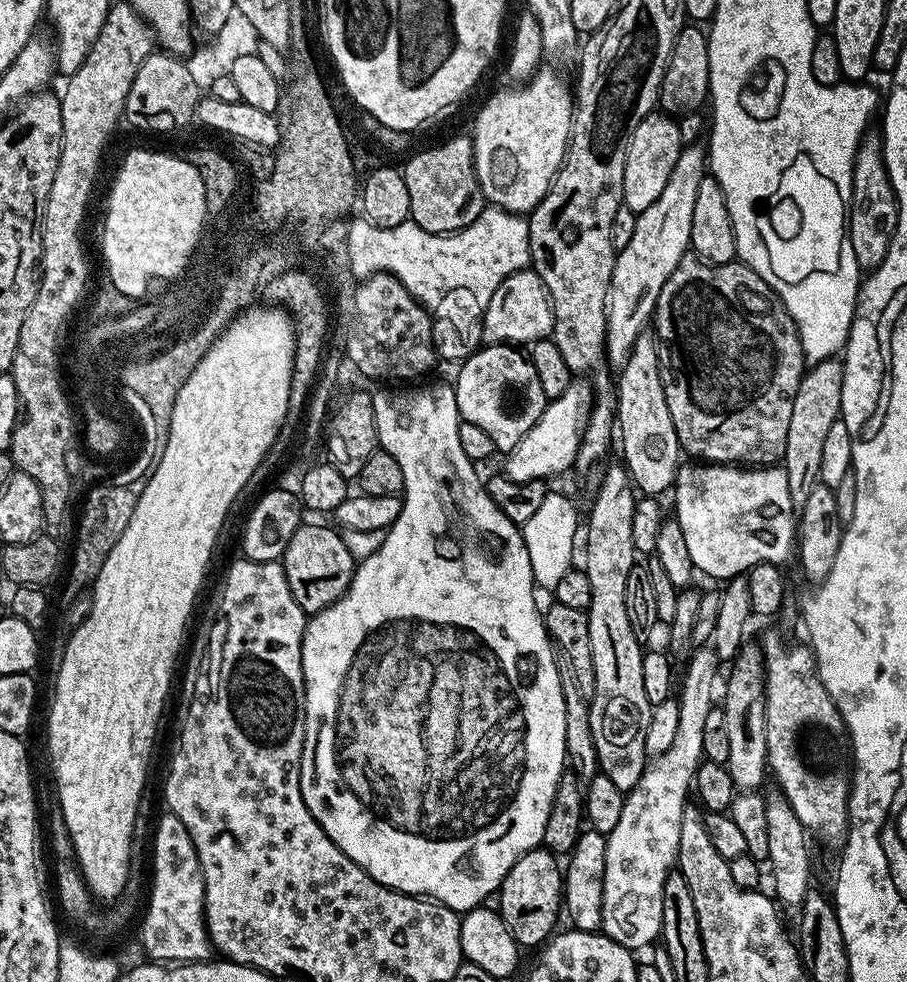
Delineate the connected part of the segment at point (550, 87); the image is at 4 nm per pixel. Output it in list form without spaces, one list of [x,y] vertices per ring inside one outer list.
[[[541,67],[531,80],[519,86],[508,86],[505,92],[496,92],[480,108],[476,125],[470,129],[476,177],[485,201],[497,204],[504,212],[530,214],[546,198],[556,177],[556,171],[564,164],[568,142],[572,139],[572,113],[574,96],[564,89],[560,76],[552,68]]]

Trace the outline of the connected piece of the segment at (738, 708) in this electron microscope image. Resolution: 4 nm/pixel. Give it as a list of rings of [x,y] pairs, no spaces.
[[[746,642],[740,654],[731,661],[732,673],[724,688],[722,707],[726,718],[726,739],[730,741],[730,758],[726,765],[737,789],[756,790],[761,786],[768,769],[766,746],[766,708],[764,706],[764,654],[759,643]]]

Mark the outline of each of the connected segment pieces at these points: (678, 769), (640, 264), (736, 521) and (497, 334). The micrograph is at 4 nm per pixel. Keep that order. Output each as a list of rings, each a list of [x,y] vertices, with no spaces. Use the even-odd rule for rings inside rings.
[[[700,646],[687,657],[688,669],[684,672],[684,682],[678,686],[678,734],[674,734],[674,742],[670,750],[655,757],[645,767],[642,778],[624,797],[622,818],[618,818],[618,826],[607,833],[606,839],[606,870],[604,871],[604,885],[602,886],[602,931],[623,948],[637,950],[644,948],[652,939],[660,936],[662,926],[662,886],[666,882],[669,872],[673,871],[677,863],[678,834],[682,814],[686,807],[684,799],[690,796],[690,789],[696,779],[696,767],[704,760],[702,750],[702,726],[706,717],[714,706],[712,691],[716,688],[716,651],[710,646]]]
[[[703,143],[683,145],[662,194],[658,194],[657,200],[637,215],[630,242],[616,253],[614,274],[608,291],[606,360],[609,365],[622,366],[628,361],[634,342],[639,336],[645,335],[647,328],[644,327],[647,324],[649,327],[653,319],[658,294],[662,294],[666,278],[670,278],[670,274],[674,274],[674,266],[678,266],[678,262],[689,255],[692,242],[690,221],[694,219],[694,202],[708,163],[708,153]]]
[[[684,462],[680,469],[676,471],[676,483],[674,493],[676,492],[676,512],[674,519],[682,526],[682,534],[686,537],[686,546],[690,550],[693,569],[697,573],[705,572],[712,580],[727,582],[733,576],[743,576],[748,569],[756,564],[778,564],[787,565],[788,555],[793,555],[794,545],[798,540],[798,520],[794,515],[794,509],[788,503],[788,487],[786,486],[786,474],[783,467],[780,466],[733,466],[730,464],[713,464],[711,462]]]
[[[523,270],[510,274],[494,290],[494,294],[486,302],[488,308],[484,312],[484,330],[482,329],[482,340],[485,345],[507,344],[509,346],[528,346],[533,340],[543,340],[552,334],[552,302],[548,299],[548,291],[544,288],[542,278],[537,272]]]

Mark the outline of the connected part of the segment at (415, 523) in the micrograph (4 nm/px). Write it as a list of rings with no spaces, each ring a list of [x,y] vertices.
[[[451,383],[448,384],[424,384],[421,388],[416,386],[384,386],[372,397],[374,406],[374,422],[376,423],[376,439],[379,447],[383,451],[394,454],[398,458],[398,466],[402,466],[404,475],[404,490],[402,499],[404,505],[398,514],[398,518],[392,523],[391,528],[384,533],[382,546],[370,558],[359,561],[356,572],[352,576],[350,586],[342,598],[338,598],[326,610],[315,613],[309,619],[308,625],[304,627],[304,641],[302,642],[302,670],[304,671],[304,748],[300,752],[300,789],[302,798],[310,810],[310,814],[322,826],[325,834],[332,839],[339,848],[343,850],[355,864],[362,866],[373,876],[379,884],[387,888],[393,888],[396,892],[405,892],[408,896],[418,896],[427,898],[435,903],[444,904],[448,908],[453,908],[458,914],[463,914],[471,908],[479,908],[485,903],[488,895],[495,893],[501,882],[506,878],[506,874],[532,848],[541,847],[544,831],[546,830],[546,818],[550,814],[550,802],[554,798],[554,790],[558,786],[560,777],[566,771],[566,702],[564,701],[564,691],[562,690],[561,669],[556,669],[558,656],[554,651],[554,645],[544,629],[544,618],[541,605],[536,605],[537,585],[532,579],[532,567],[530,566],[530,554],[526,550],[523,531],[513,520],[506,518],[498,506],[490,498],[485,481],[480,480],[476,473],[477,465],[466,458],[462,450],[462,442],[458,438],[458,430],[461,426],[460,411],[456,401],[456,389]]]

